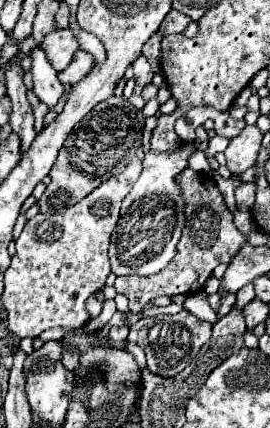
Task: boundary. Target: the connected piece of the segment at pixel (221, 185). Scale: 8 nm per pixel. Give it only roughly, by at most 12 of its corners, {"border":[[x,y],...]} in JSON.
{"border":[[216,171],[218,189],[230,211],[236,209],[234,187],[240,183],[238,177],[222,179]]}

